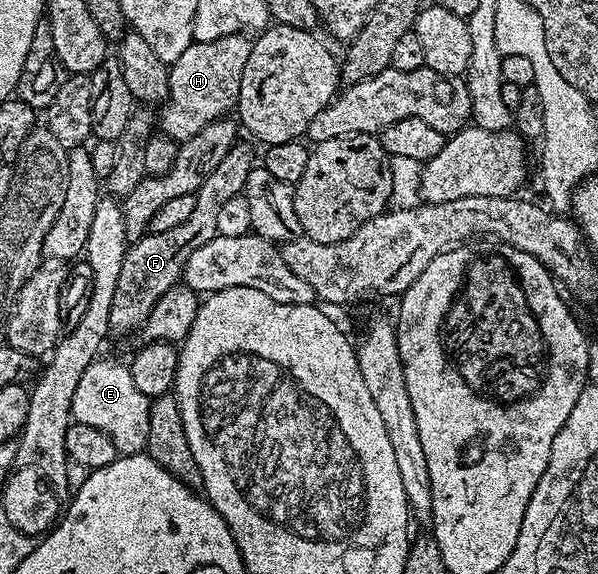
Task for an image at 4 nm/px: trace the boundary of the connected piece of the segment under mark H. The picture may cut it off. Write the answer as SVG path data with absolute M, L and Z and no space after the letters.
M233 34L211 42L195 41L184 48L180 60L169 67L170 95L161 107L161 133L181 144L206 125L227 117L237 107L240 80L244 80L244 64L248 64L251 45L249 37Z

